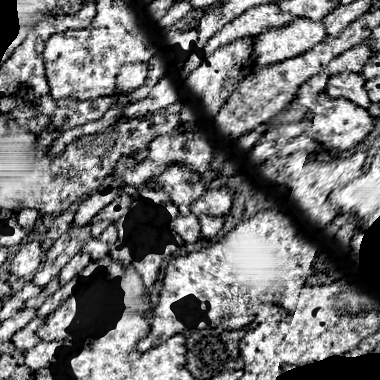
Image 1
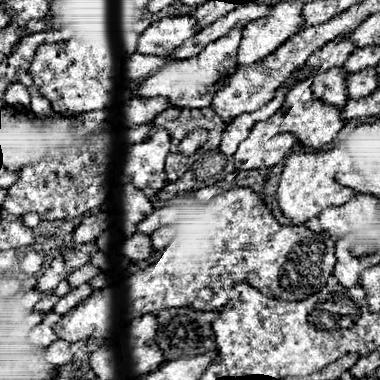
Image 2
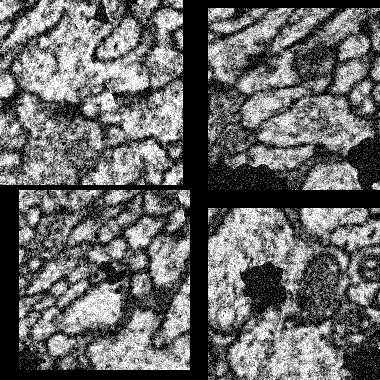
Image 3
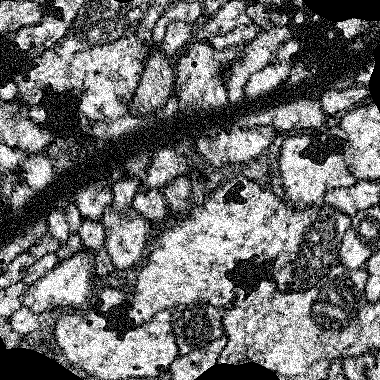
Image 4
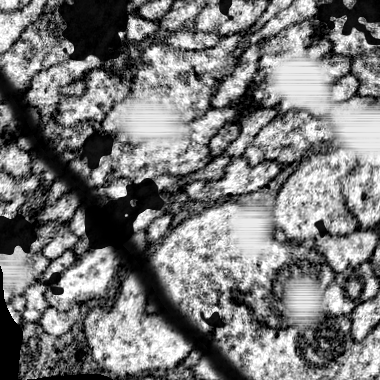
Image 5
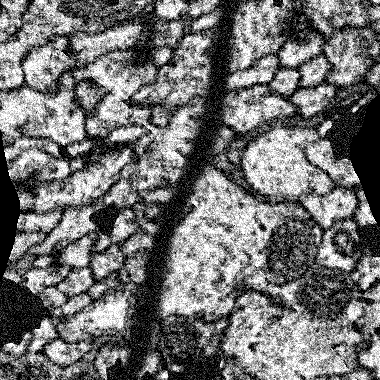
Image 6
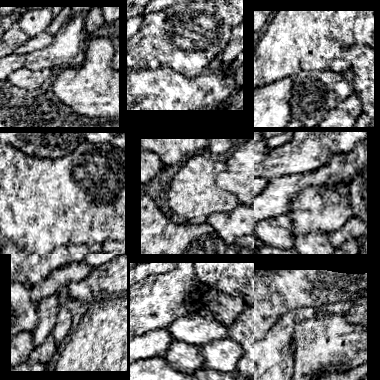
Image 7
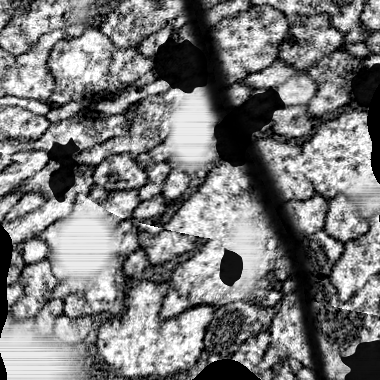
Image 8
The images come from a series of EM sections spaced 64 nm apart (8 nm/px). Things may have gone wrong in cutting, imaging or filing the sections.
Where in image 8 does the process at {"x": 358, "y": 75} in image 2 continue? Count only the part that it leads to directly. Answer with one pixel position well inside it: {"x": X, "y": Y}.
{"x": 296, "y": 92}

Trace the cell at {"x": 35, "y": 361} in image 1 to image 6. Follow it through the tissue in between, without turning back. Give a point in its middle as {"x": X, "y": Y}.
{"x": 64, "y": 354}

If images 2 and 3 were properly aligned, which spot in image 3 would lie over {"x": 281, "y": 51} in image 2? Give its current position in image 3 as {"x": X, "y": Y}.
{"x": 335, "y": 26}

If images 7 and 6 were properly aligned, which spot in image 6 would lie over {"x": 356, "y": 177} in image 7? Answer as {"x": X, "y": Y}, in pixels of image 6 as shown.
{"x": 132, "y": 199}

